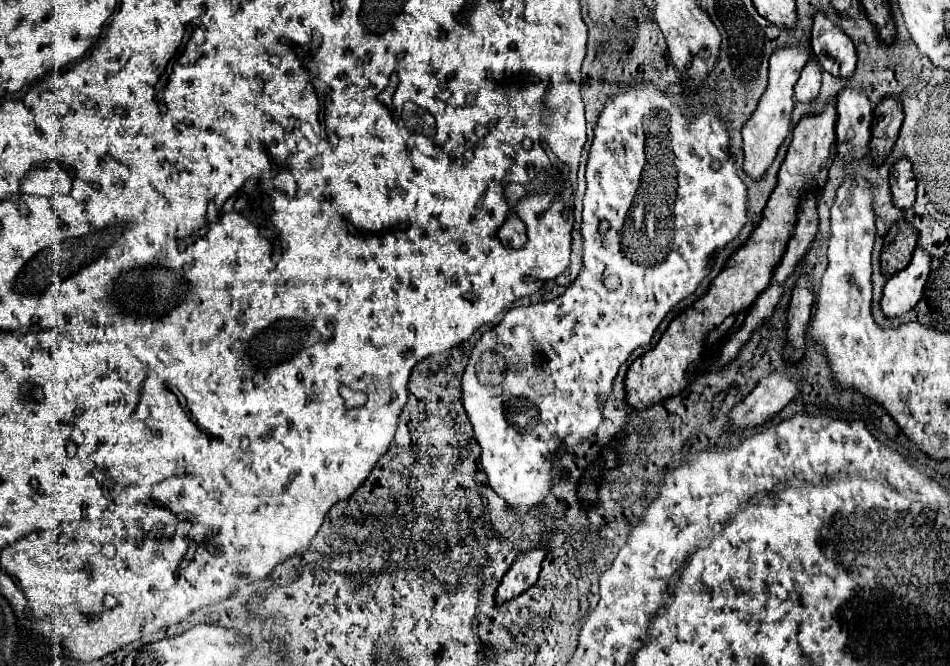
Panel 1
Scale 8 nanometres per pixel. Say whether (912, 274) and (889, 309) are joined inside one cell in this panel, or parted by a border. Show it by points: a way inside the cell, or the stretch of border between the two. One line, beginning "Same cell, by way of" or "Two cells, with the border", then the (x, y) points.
Same cell, by way of (905, 293)

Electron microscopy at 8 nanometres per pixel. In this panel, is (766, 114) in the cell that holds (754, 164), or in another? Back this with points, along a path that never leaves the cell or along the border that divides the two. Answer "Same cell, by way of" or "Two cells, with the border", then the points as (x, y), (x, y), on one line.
Same cell, by way of (762, 141)

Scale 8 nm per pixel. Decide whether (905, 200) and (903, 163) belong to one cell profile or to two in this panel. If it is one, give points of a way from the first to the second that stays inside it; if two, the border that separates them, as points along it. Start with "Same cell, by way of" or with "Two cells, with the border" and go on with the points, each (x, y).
Same cell, by way of (903, 185)

